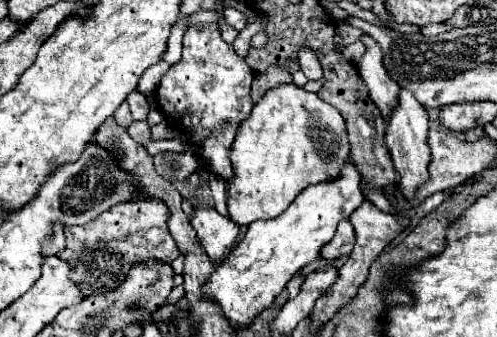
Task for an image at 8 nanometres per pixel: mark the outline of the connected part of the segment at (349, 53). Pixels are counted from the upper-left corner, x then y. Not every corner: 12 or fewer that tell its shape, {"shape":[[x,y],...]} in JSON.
{"shape":[[351,44],[343,50],[343,56],[357,64],[365,54],[365,44]]}

